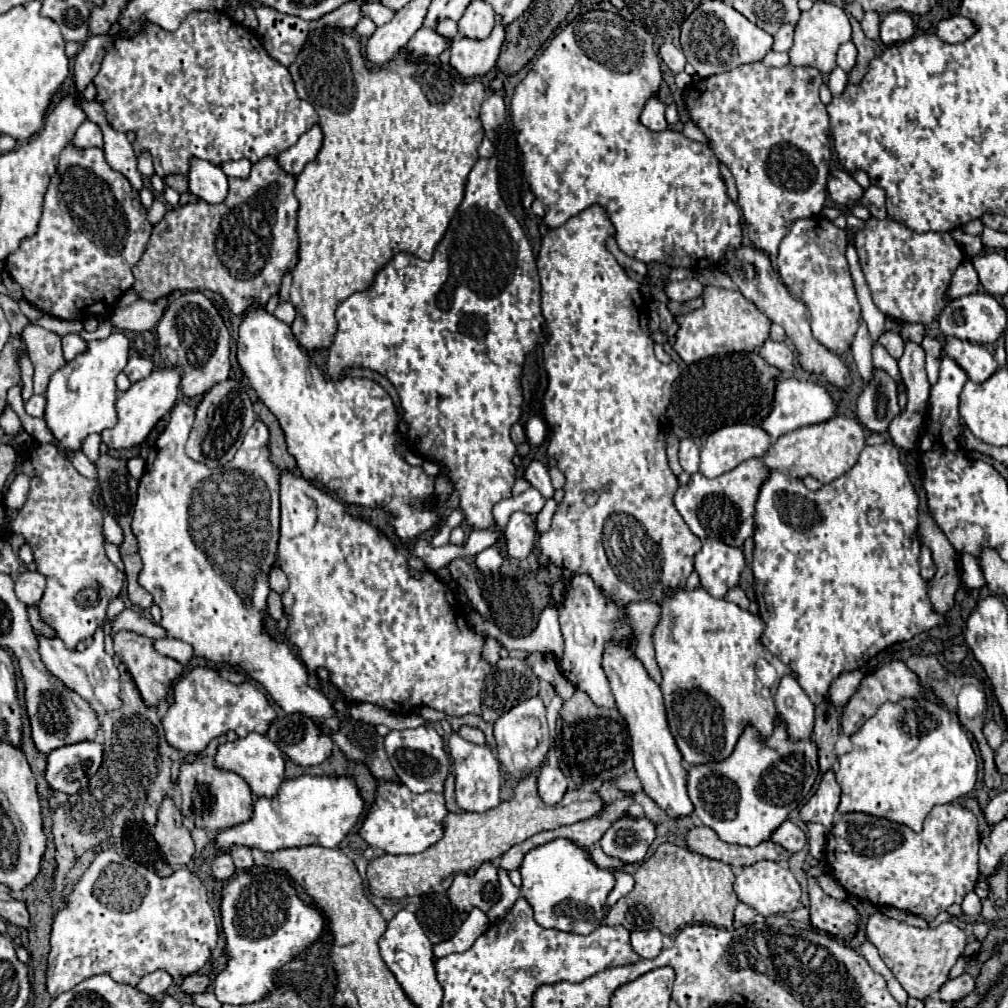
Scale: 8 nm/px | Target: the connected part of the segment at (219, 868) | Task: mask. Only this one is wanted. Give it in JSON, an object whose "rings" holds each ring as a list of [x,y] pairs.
{"rings":[[[217,852],[213,858],[211,858],[211,872],[217,880],[227,880],[233,876],[235,872],[235,866],[233,866],[233,860],[227,852]]]}

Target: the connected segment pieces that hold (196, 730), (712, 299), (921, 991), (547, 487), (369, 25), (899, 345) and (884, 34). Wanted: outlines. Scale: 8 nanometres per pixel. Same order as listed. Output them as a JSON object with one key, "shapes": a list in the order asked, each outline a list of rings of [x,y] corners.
{"shapes":[[[[197,666],[173,686],[173,706],[163,718],[163,728],[165,738],[173,748],[185,754],[197,754],[203,752],[213,738],[227,734],[229,730],[237,732],[239,738],[245,738],[251,732],[267,734],[275,720],[277,710],[251,680],[233,684],[217,670]]],[[[705,286],[703,288],[703,306],[695,312],[677,316],[675,322],[679,330],[675,334],[673,350],[685,364],[717,356],[717,354],[731,354],[743,350],[759,350],[769,340],[771,322],[761,310],[747,300],[741,292],[719,288],[719,286]]],[[[875,912],[869,916],[865,926],[867,940],[879,950],[881,960],[895,974],[905,992],[913,998],[927,998],[935,994],[941,984],[947,982],[949,970],[963,954],[965,948],[965,932],[959,930],[953,922],[943,922],[937,928],[915,928],[905,922],[893,920],[883,912]]],[[[533,460],[523,478],[537,490],[541,490],[541,494],[545,494],[545,498],[551,498],[555,494],[555,488],[551,484],[551,478],[549,478],[549,472],[547,472],[547,466],[541,462],[541,460]]],[[[367,16],[355,26],[355,32],[357,32],[359,36],[371,36],[375,30],[377,30],[377,24],[375,24],[371,18],[367,18]]],[[[883,332],[877,340],[877,344],[881,344],[895,360],[901,358],[903,354],[903,338],[899,334],[889,334],[889,332]]],[[[889,12],[879,26],[879,40],[885,46],[909,40],[915,34],[915,24],[907,12]]]]}

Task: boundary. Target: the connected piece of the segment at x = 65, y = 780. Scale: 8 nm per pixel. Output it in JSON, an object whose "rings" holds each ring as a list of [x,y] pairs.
{"rings":[[[91,740],[91,742],[75,742],[61,746],[47,756],[47,772],[45,780],[51,788],[75,794],[79,788],[83,788],[91,776],[99,770],[103,760],[103,744]]]}

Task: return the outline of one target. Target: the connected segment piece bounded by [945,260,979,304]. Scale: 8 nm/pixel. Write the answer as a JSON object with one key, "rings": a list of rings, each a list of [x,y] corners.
{"rings":[[[961,262],[959,268],[953,272],[951,276],[951,282],[949,282],[949,288],[947,288],[947,294],[945,294],[945,302],[953,302],[955,298],[961,298],[961,296],[967,296],[967,294],[973,294],[977,292],[979,288],[979,278],[977,278],[977,272],[973,270],[971,262]]]}

